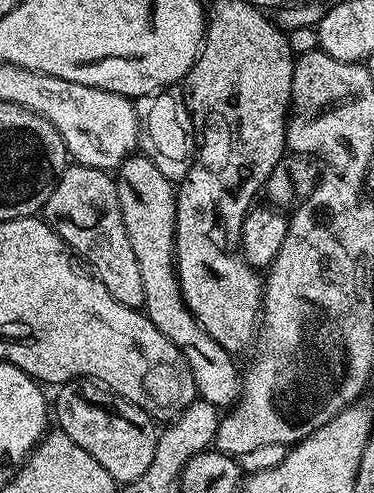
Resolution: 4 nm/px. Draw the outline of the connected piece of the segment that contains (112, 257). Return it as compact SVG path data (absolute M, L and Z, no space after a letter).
M76 162L70 163L57 179L51 198L47 198L43 216L63 238L63 242L88 265L93 275L101 279L103 286L111 290L111 298L123 302L123 306L128 308L140 309L144 305L143 277L139 274L139 261L135 258L135 249L131 247L131 238L127 238L127 230L123 226L117 182L106 169L92 168Z

